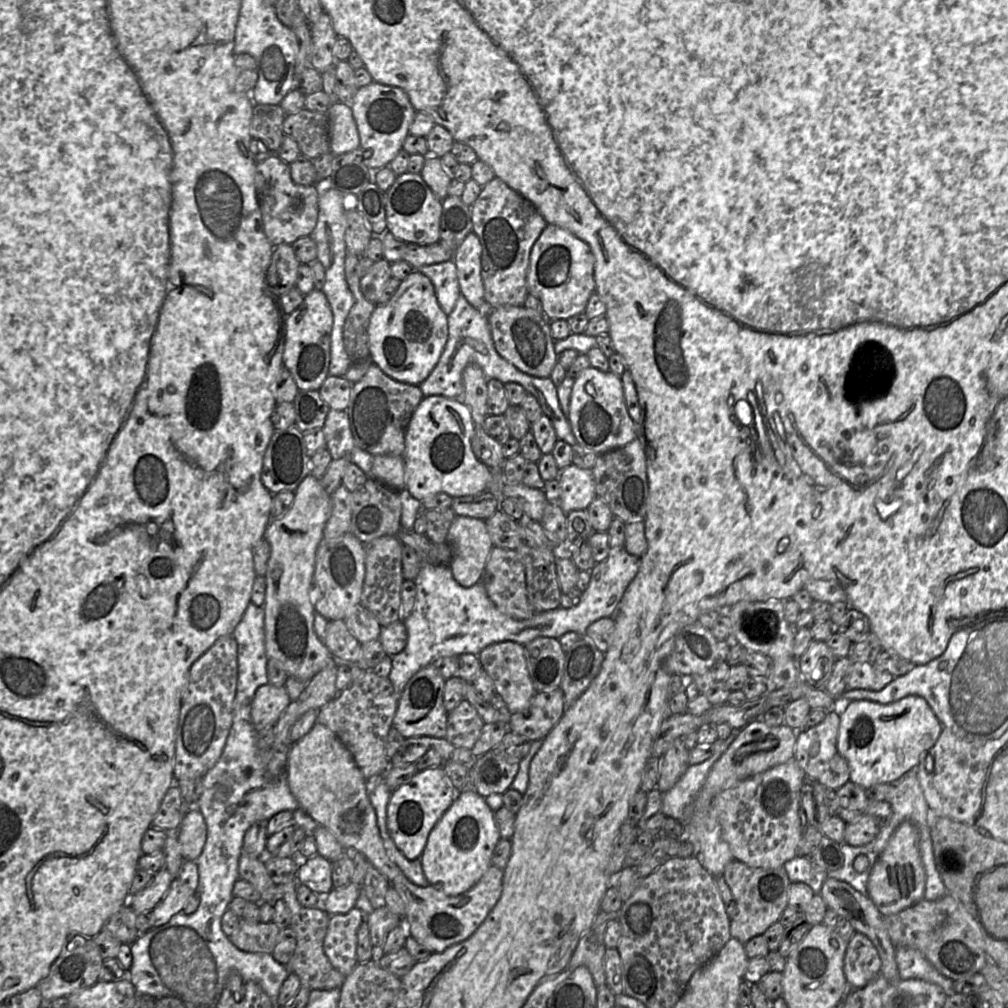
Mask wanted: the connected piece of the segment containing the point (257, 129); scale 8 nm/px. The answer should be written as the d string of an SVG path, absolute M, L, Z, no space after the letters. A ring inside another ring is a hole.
M256 104L252 111L250 134L261 140L275 154L281 145L286 113L279 105Z

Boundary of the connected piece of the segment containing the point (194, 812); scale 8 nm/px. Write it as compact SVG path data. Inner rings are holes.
M196 807L185 811L179 826L178 840L185 860L196 861L207 838L207 826L202 813Z

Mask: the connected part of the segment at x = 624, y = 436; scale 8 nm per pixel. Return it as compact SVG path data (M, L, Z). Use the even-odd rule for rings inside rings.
M590 366L575 378L567 417L577 443L596 454L623 447L638 437L638 424L629 415L621 379L611 371L603 372Z

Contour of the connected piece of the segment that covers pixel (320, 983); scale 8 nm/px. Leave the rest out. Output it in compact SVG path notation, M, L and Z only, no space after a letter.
M297 880L282 886L282 900L286 903L292 928L296 934L297 946L288 965L300 979L301 984L310 990L340 989L346 976L336 970L324 953L323 942L327 933L330 916L320 905L306 908L300 904L296 897Z

